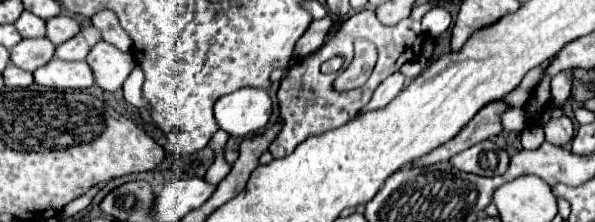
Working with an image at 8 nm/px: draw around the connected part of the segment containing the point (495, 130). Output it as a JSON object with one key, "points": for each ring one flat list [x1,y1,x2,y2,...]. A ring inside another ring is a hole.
{"points":[[497,101,497,103,489,103,489,107,483,107,461,131,459,135,455,135,449,143,437,147,437,151,431,151,429,155,421,157,415,165,425,165,425,163,439,163,439,161,449,161,453,155,473,147,475,143,481,143,489,137,495,137,503,131,501,125,501,115,509,109,509,105,505,101]]}

